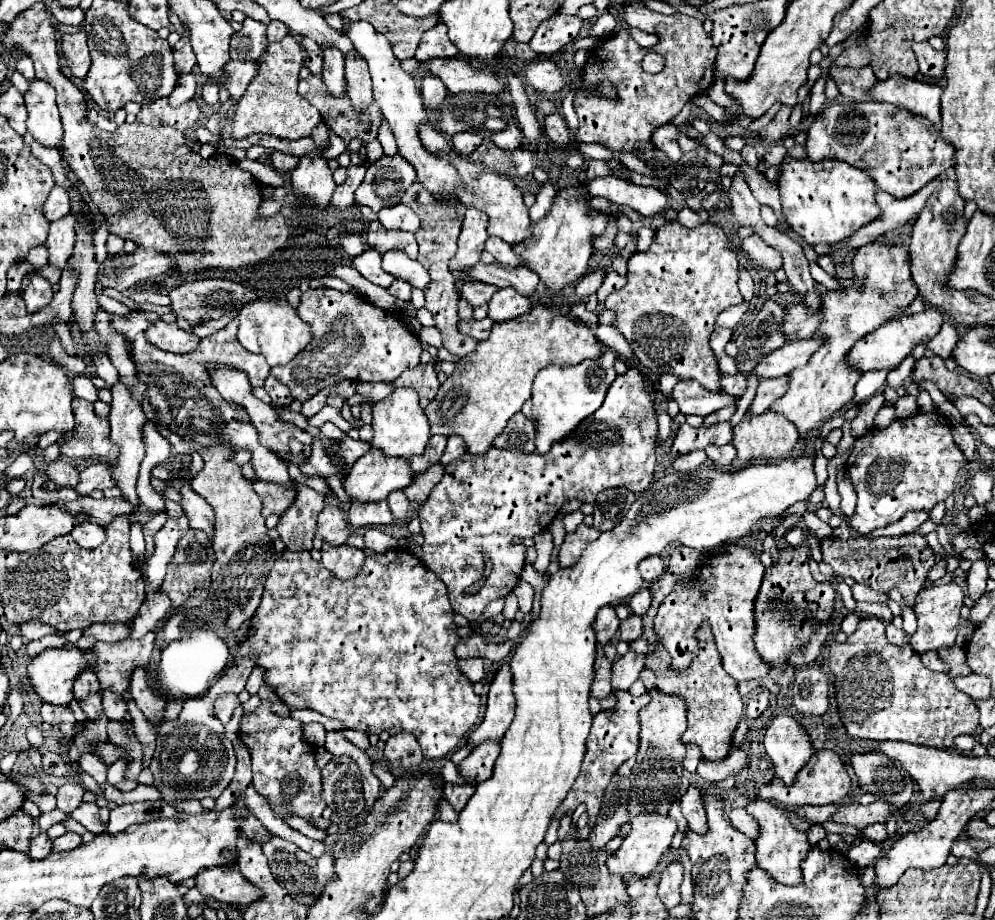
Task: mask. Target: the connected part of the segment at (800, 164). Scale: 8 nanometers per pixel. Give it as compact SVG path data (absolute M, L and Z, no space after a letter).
M786 157L780 165L780 199L782 213L796 235L808 245L838 243L860 227L876 221L882 211L876 203L876 183L866 171L838 159L810 161Z

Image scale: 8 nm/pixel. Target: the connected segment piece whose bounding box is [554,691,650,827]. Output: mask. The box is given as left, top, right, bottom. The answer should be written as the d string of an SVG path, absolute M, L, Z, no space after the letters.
M616 691L614 695L616 695L616 707L598 713L592 721L592 729L588 735L588 751L586 751L586 759L582 763L582 771L580 771L576 783L572 785L568 797L564 799L564 805L558 807L554 819L564 817L568 811L574 811L580 803L584 803L588 817L590 817L588 825L594 827L596 815L602 805L604 791L608 787L608 779L612 779L616 769L628 757L636 755L636 751L638 751L638 711L650 703L650 693L646 693L642 697L634 697L628 691Z

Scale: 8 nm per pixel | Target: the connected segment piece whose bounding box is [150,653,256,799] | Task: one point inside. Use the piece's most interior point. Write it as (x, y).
(193, 759)

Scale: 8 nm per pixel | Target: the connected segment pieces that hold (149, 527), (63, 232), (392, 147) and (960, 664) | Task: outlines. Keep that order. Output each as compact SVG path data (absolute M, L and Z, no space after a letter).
M162 511L159 513L154 513L151 519L143 526L144 534L156 534L166 522L168 518L167 512Z
M66 215L64 219L50 223L50 233L46 239L46 247L50 253L48 263L64 269L66 261L72 255L74 243L76 243L76 219L74 219L74 215Z
M384 121L382 123L382 127L380 127L380 133L378 133L378 141L380 141L380 145L382 145L382 149L384 149L384 155L396 155L398 153L398 147L396 147L396 139L394 139L394 135L392 135L392 131L390 131L390 127L388 127L388 123Z
M950 645L950 647L940 647L940 659L950 665L950 677L962 677L970 673L970 667L966 665L966 649L962 645Z

